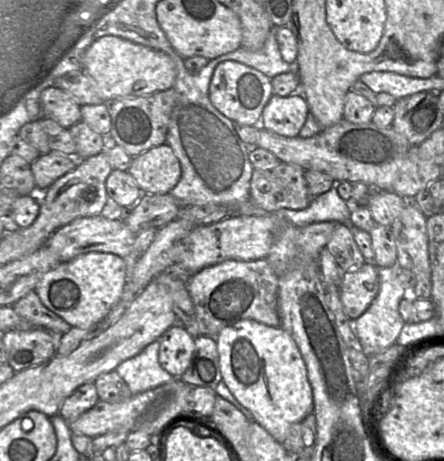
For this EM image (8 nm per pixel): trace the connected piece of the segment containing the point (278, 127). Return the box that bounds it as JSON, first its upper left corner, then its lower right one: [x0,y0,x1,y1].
[260,92,309,137]

